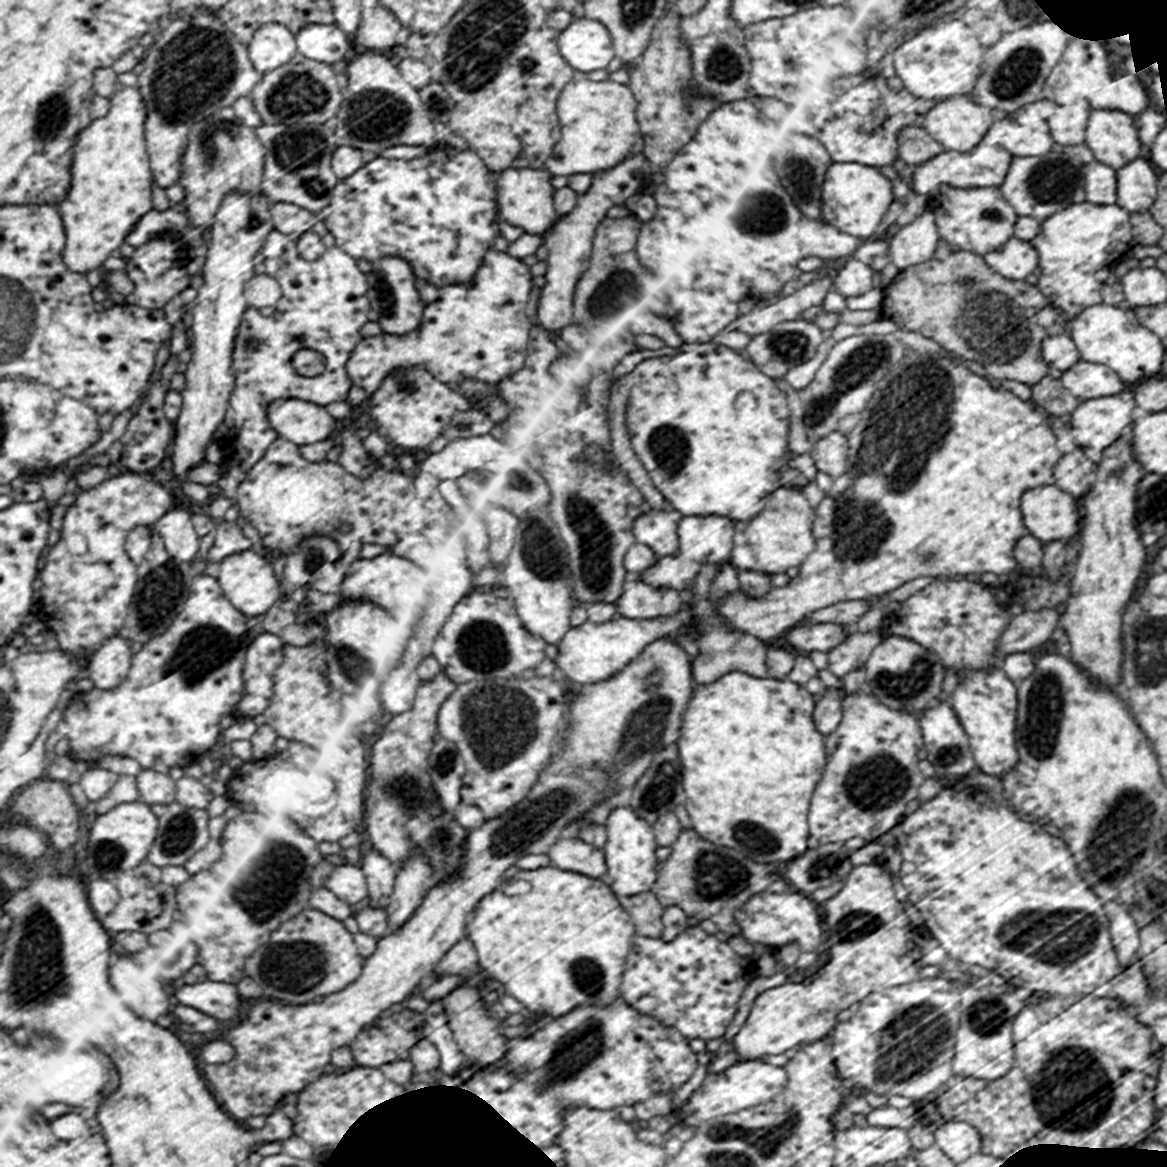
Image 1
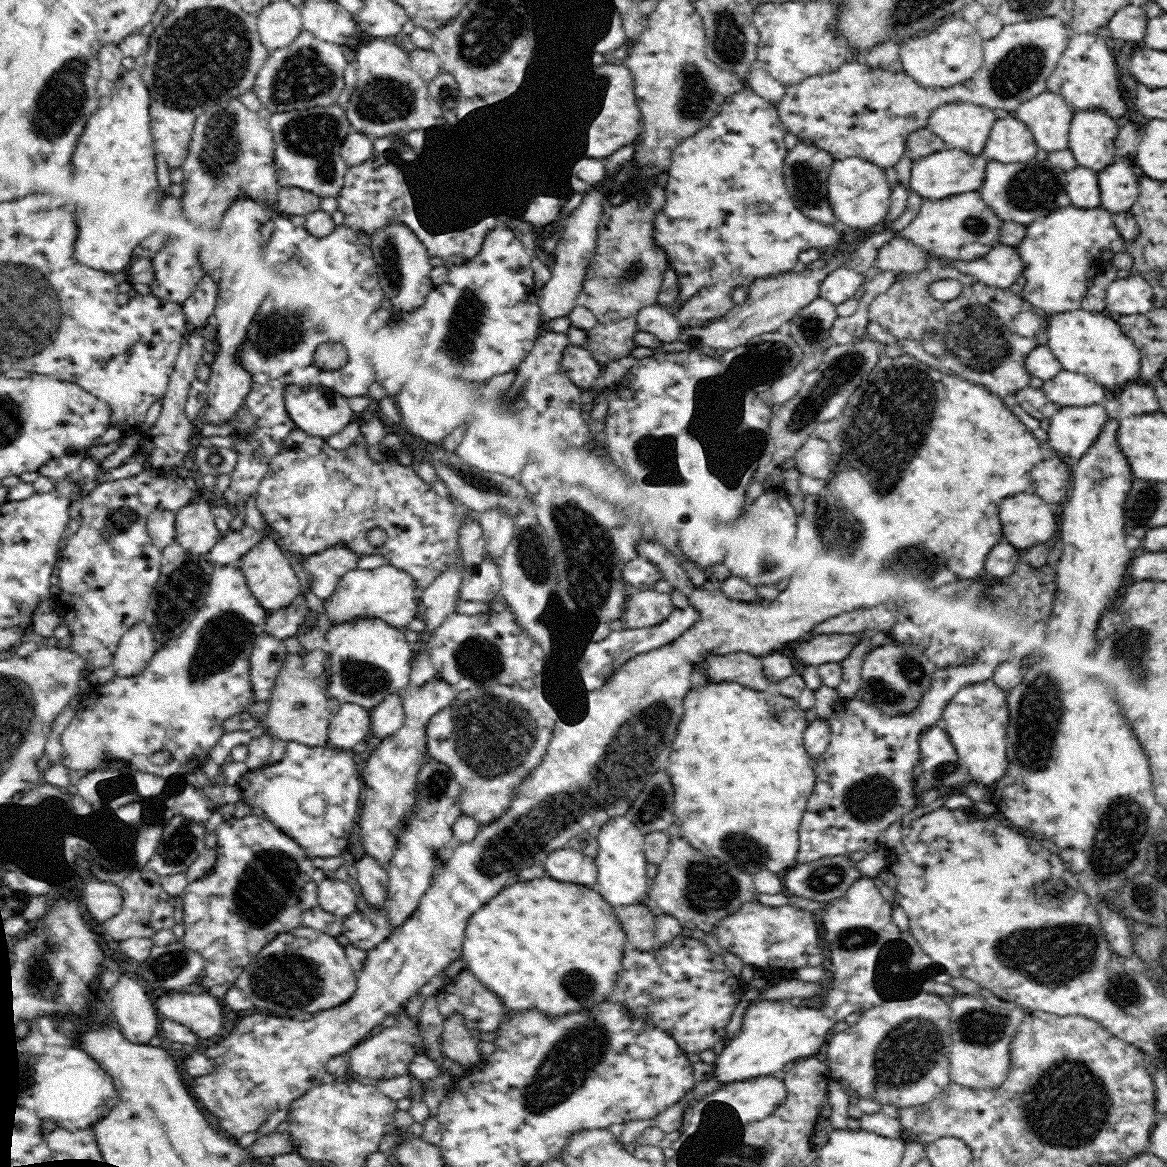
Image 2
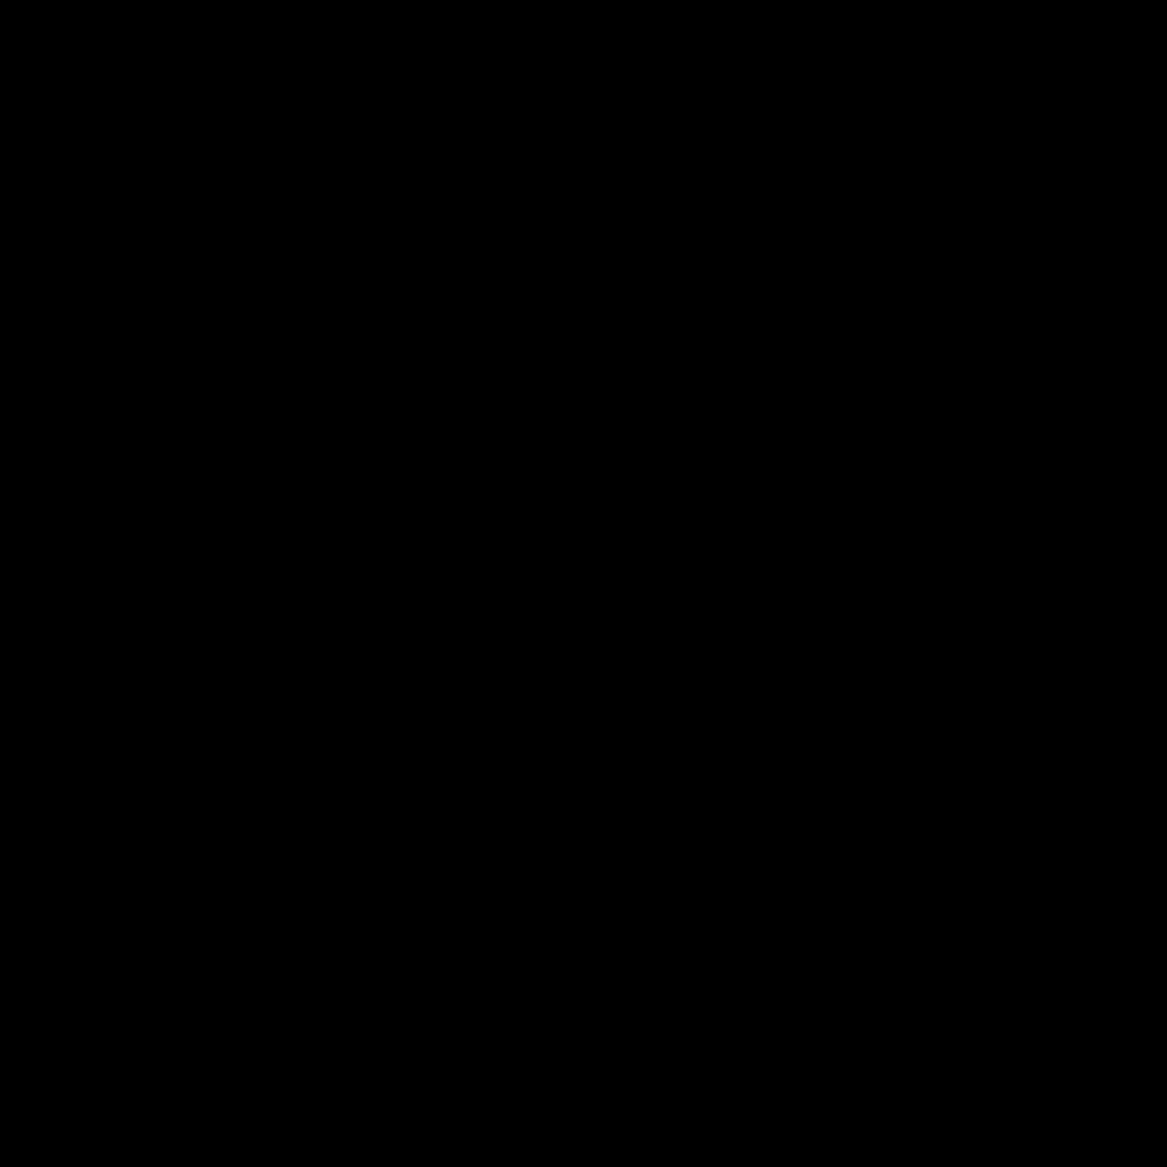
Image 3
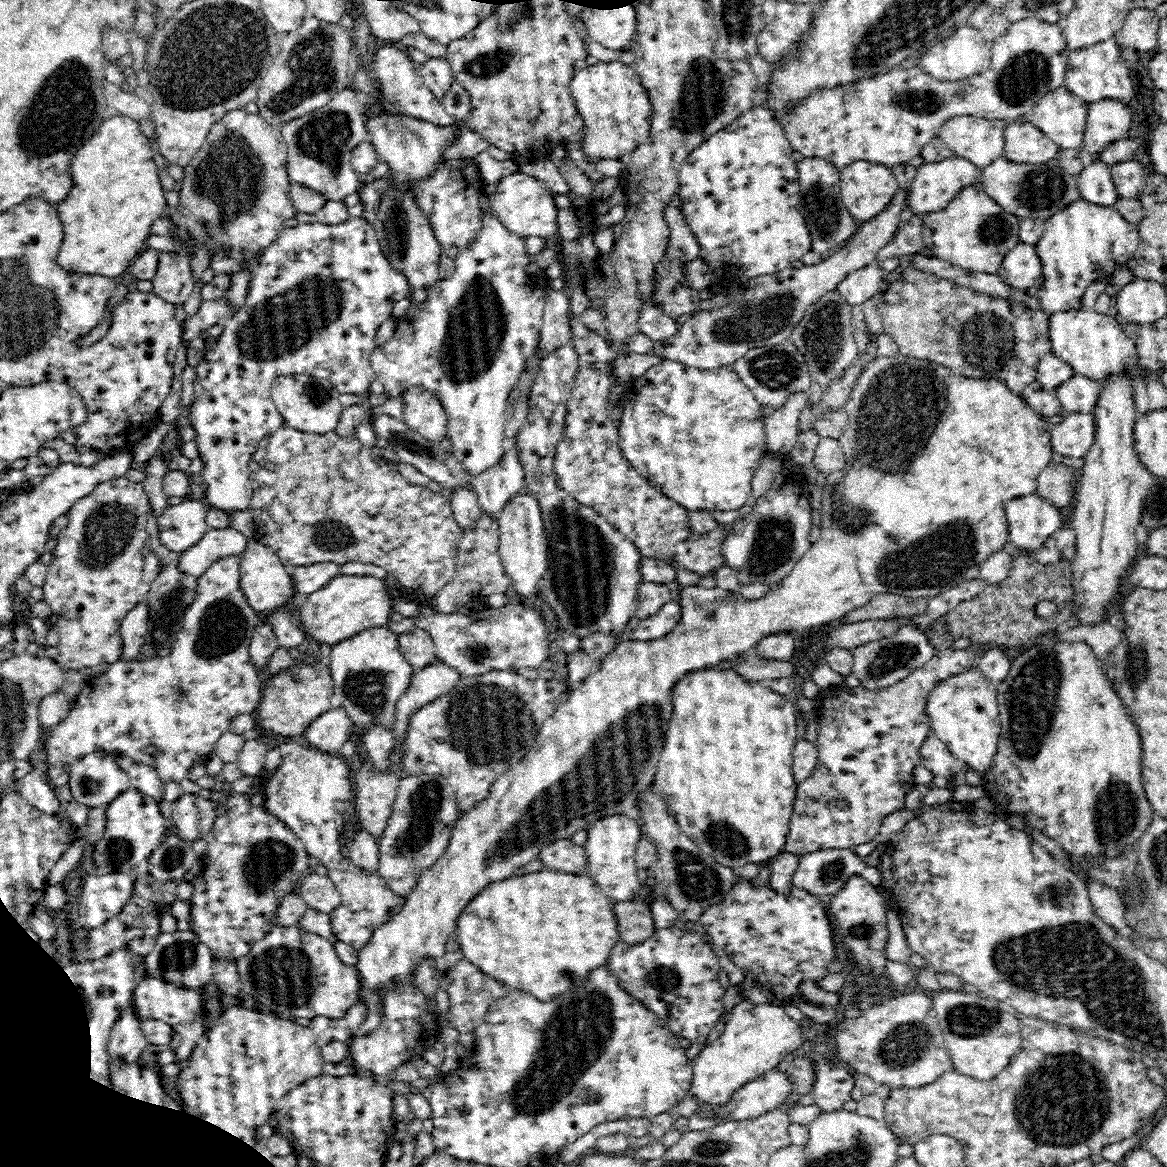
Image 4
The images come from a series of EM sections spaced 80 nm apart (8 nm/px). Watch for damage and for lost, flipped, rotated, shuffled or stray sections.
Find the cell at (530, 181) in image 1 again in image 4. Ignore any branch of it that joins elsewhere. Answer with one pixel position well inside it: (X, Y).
(522, 203)

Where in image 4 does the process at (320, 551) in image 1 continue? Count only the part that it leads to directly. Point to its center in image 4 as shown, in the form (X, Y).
(310, 579)

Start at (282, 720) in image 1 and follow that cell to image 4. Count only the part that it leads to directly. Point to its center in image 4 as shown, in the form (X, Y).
(288, 705)

